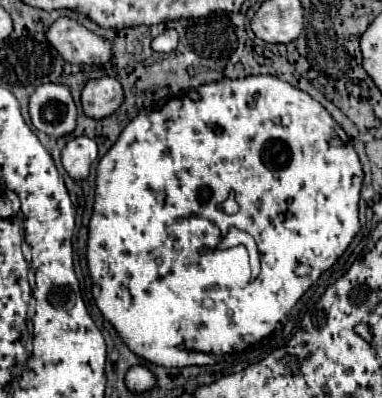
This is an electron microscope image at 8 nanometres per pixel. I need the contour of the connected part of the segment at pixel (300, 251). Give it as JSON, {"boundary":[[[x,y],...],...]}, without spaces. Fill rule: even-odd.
{"boundary":[[[247,76],[239,80],[223,78],[219,82],[203,84],[197,88],[199,100],[191,98],[173,98],[169,100],[161,110],[153,110],[149,114],[139,112],[119,134],[117,142],[111,146],[111,150],[99,160],[97,166],[97,186],[95,186],[95,204],[93,204],[93,216],[89,222],[89,240],[87,240],[87,266],[93,280],[93,298],[99,306],[101,314],[113,324],[113,328],[119,332],[127,348],[149,360],[151,364],[163,366],[163,368],[183,368],[183,366],[203,366],[211,364],[213,354],[231,354],[237,350],[243,350],[251,344],[257,344],[265,336],[269,336],[277,326],[285,324],[289,320],[289,314],[297,300],[307,292],[307,288],[327,270],[331,268],[337,258],[347,250],[355,234],[361,230],[359,224],[359,192],[363,184],[363,168],[359,162],[359,156],[349,146],[333,146],[333,128],[335,120],[331,114],[307,92],[291,86],[289,82],[279,80],[277,76]],[[229,192],[235,192],[239,212],[237,214],[225,214],[221,210],[221,202],[227,198]],[[287,210],[293,212],[293,220],[287,220]],[[235,226],[239,230],[249,232],[261,252],[261,274],[253,282],[233,282],[233,248],[229,250],[215,250],[215,246],[221,242],[221,238],[227,234],[227,230]],[[213,298],[215,308],[207,310],[203,308],[203,300]]]}

